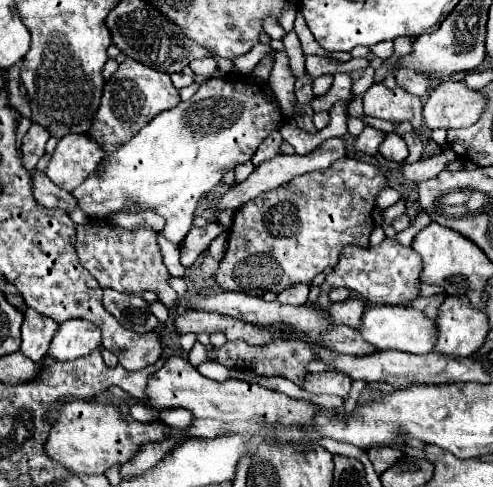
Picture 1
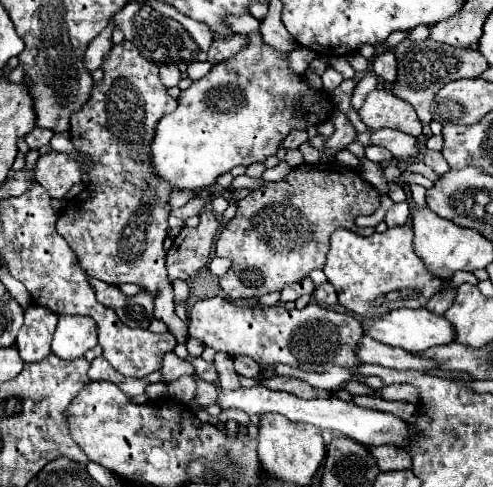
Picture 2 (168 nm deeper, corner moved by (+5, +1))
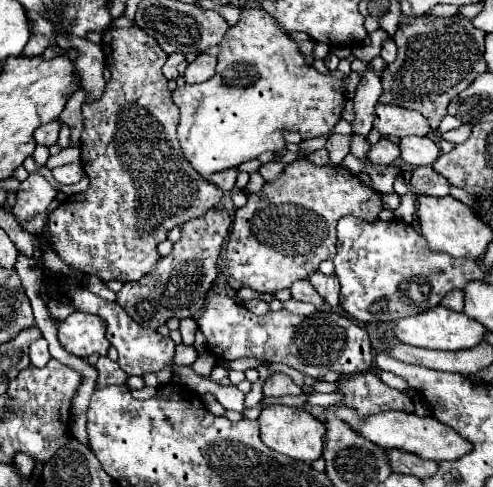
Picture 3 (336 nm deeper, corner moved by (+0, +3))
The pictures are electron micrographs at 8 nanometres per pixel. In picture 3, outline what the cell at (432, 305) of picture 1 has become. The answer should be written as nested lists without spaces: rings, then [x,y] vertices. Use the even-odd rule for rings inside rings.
[[[452,290],[444,296],[444,300],[440,302],[444,308],[450,308],[454,312],[462,312],[464,308],[464,292],[462,290]]]

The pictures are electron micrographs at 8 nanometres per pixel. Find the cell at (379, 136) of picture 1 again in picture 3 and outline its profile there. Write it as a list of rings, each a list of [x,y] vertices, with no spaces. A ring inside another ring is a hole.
[[[406,136],[400,140],[402,160],[408,166],[430,166],[438,158],[438,146],[430,138],[418,138],[418,136]]]

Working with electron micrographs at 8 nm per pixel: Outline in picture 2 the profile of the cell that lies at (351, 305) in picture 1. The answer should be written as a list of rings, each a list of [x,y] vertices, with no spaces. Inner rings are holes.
[[[207,298],[207,300],[199,300],[193,304],[191,312],[189,312],[189,336],[201,340],[203,344],[215,348],[217,352],[225,352],[229,356],[251,356],[259,366],[265,364],[289,364],[301,370],[329,370],[331,366],[357,366],[357,358],[353,348],[357,346],[357,342],[363,336],[363,326],[361,322],[355,318],[355,314],[351,312],[337,312],[325,306],[319,306],[317,302],[307,304],[303,310],[287,310],[283,306],[255,306],[255,308],[241,308],[235,306],[231,302],[227,302],[225,298]]]

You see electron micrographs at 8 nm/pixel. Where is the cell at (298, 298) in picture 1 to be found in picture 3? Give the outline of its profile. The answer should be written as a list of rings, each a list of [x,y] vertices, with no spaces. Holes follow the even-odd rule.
[[[298,280],[298,282],[294,282],[294,284],[290,286],[290,292],[292,292],[292,298],[294,298],[294,300],[310,302],[310,304],[314,304],[316,308],[326,306],[324,298],[312,288],[312,284],[310,284],[308,280]]]

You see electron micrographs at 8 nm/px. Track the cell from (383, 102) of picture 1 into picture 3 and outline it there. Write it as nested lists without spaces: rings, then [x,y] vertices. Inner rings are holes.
[[[376,106],[374,114],[374,128],[382,136],[426,136],[430,132],[428,120],[416,112],[416,110],[406,110],[400,106]]]

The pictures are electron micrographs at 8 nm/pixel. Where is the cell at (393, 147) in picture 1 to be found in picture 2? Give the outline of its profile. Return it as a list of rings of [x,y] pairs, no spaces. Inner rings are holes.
[[[367,146],[367,148],[365,148],[365,156],[367,156],[369,160],[377,162],[377,164],[381,164],[381,162],[391,162],[391,160],[393,160],[393,158],[391,158],[391,152],[389,152],[389,150],[383,150],[381,146]]]

